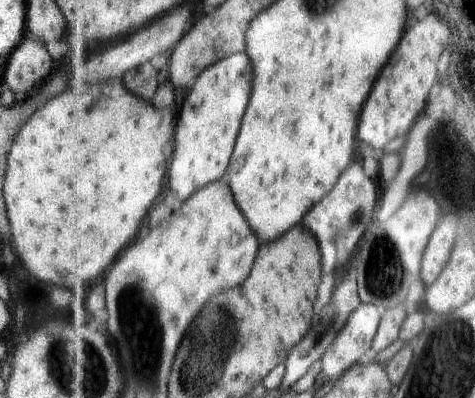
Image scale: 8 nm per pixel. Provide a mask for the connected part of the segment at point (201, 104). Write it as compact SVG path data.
M238 53L211 66L198 78L198 86L192 89L179 119L174 164L170 172L172 188L180 198L190 198L210 182L215 183L228 174L236 140L242 130L242 120L252 98L254 76L254 66L248 53Z

